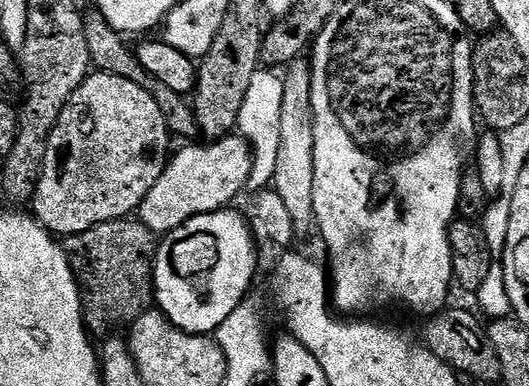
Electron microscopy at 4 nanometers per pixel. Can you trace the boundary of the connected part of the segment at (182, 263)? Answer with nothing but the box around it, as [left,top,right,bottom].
[155,210,259,336]

